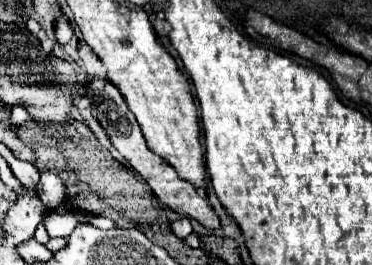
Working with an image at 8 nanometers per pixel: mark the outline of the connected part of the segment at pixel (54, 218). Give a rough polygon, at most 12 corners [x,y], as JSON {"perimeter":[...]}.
{"perimeter":[[51,212],[45,230],[51,238],[69,234],[79,220],[71,212]]}

